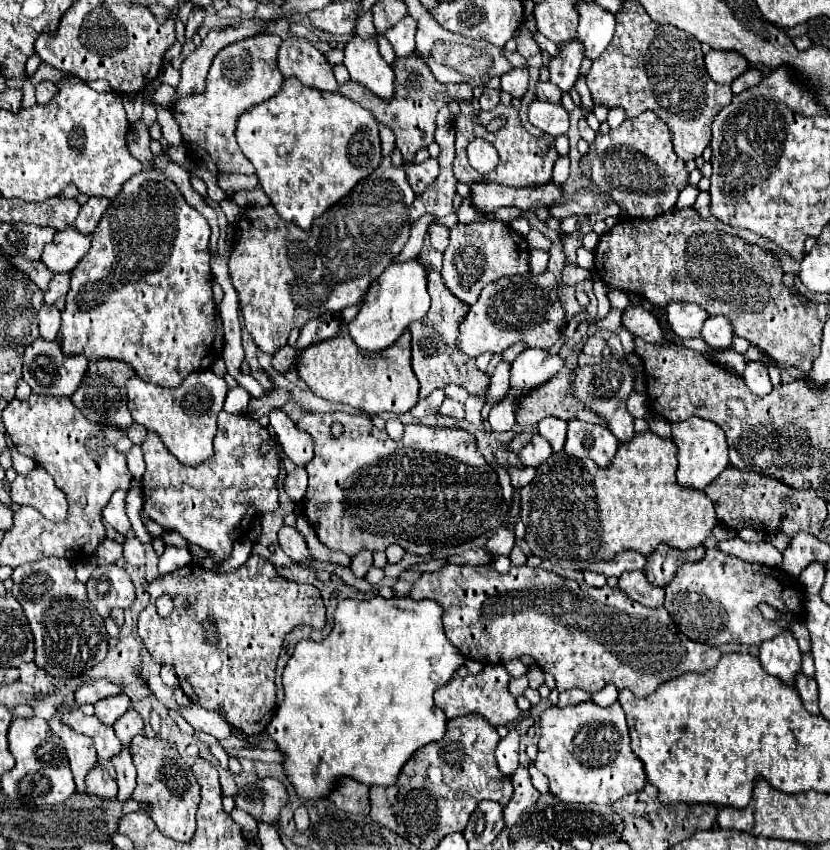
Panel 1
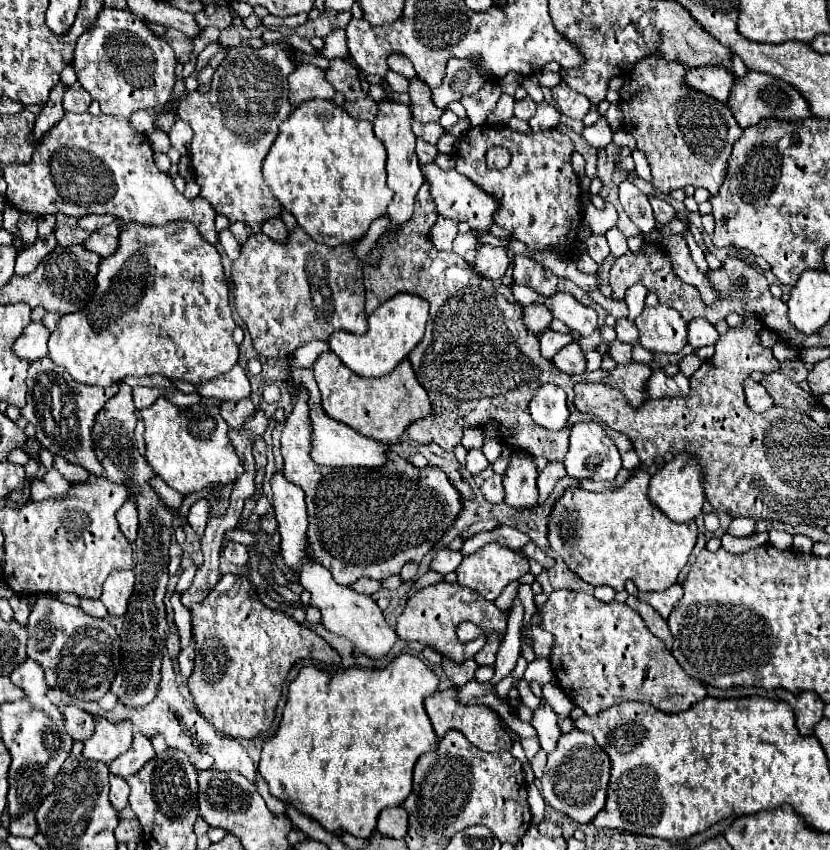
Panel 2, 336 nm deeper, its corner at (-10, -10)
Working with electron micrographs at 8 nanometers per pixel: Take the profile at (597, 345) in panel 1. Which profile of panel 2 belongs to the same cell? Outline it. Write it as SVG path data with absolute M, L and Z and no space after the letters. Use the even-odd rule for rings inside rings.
M572 341L564 349L560 349L560 353L556 353L552 363L564 373L584 373L586 371L584 351L576 341Z

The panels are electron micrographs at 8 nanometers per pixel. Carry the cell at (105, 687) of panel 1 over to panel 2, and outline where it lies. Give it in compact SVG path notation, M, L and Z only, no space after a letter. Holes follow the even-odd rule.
M68 705L64 709L64 719L66 719L66 731L76 739L76 741L86 741L94 733L96 719L88 711L82 711L74 705Z

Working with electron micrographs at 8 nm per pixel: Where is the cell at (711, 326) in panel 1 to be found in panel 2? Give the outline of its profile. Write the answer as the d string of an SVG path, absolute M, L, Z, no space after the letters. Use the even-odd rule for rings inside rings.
M694 319L688 323L688 343L696 347L706 347L706 345L716 345L718 341L718 331L708 319Z

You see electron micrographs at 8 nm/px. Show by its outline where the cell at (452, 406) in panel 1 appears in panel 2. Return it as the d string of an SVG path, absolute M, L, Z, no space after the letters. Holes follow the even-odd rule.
M468 449L468 455L466 455L466 469L468 469L472 475L484 471L486 465L488 465L488 461L486 461L486 457L484 457L484 453L482 453L480 449Z

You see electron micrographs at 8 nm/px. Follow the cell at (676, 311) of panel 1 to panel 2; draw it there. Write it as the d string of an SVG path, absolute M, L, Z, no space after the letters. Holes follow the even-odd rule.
M658 303L656 307L646 307L636 319L640 331L640 345L648 351L678 353L688 343L688 323L682 315Z

